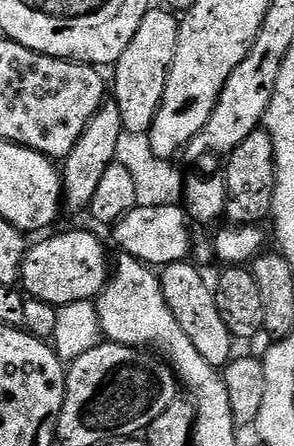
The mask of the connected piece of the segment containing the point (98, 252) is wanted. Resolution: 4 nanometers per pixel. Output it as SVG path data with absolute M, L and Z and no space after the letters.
M59 233L40 245L35 244L28 250L21 274L21 289L28 298L44 301L56 307L82 301L94 302L109 284L109 261L107 249L91 233Z

